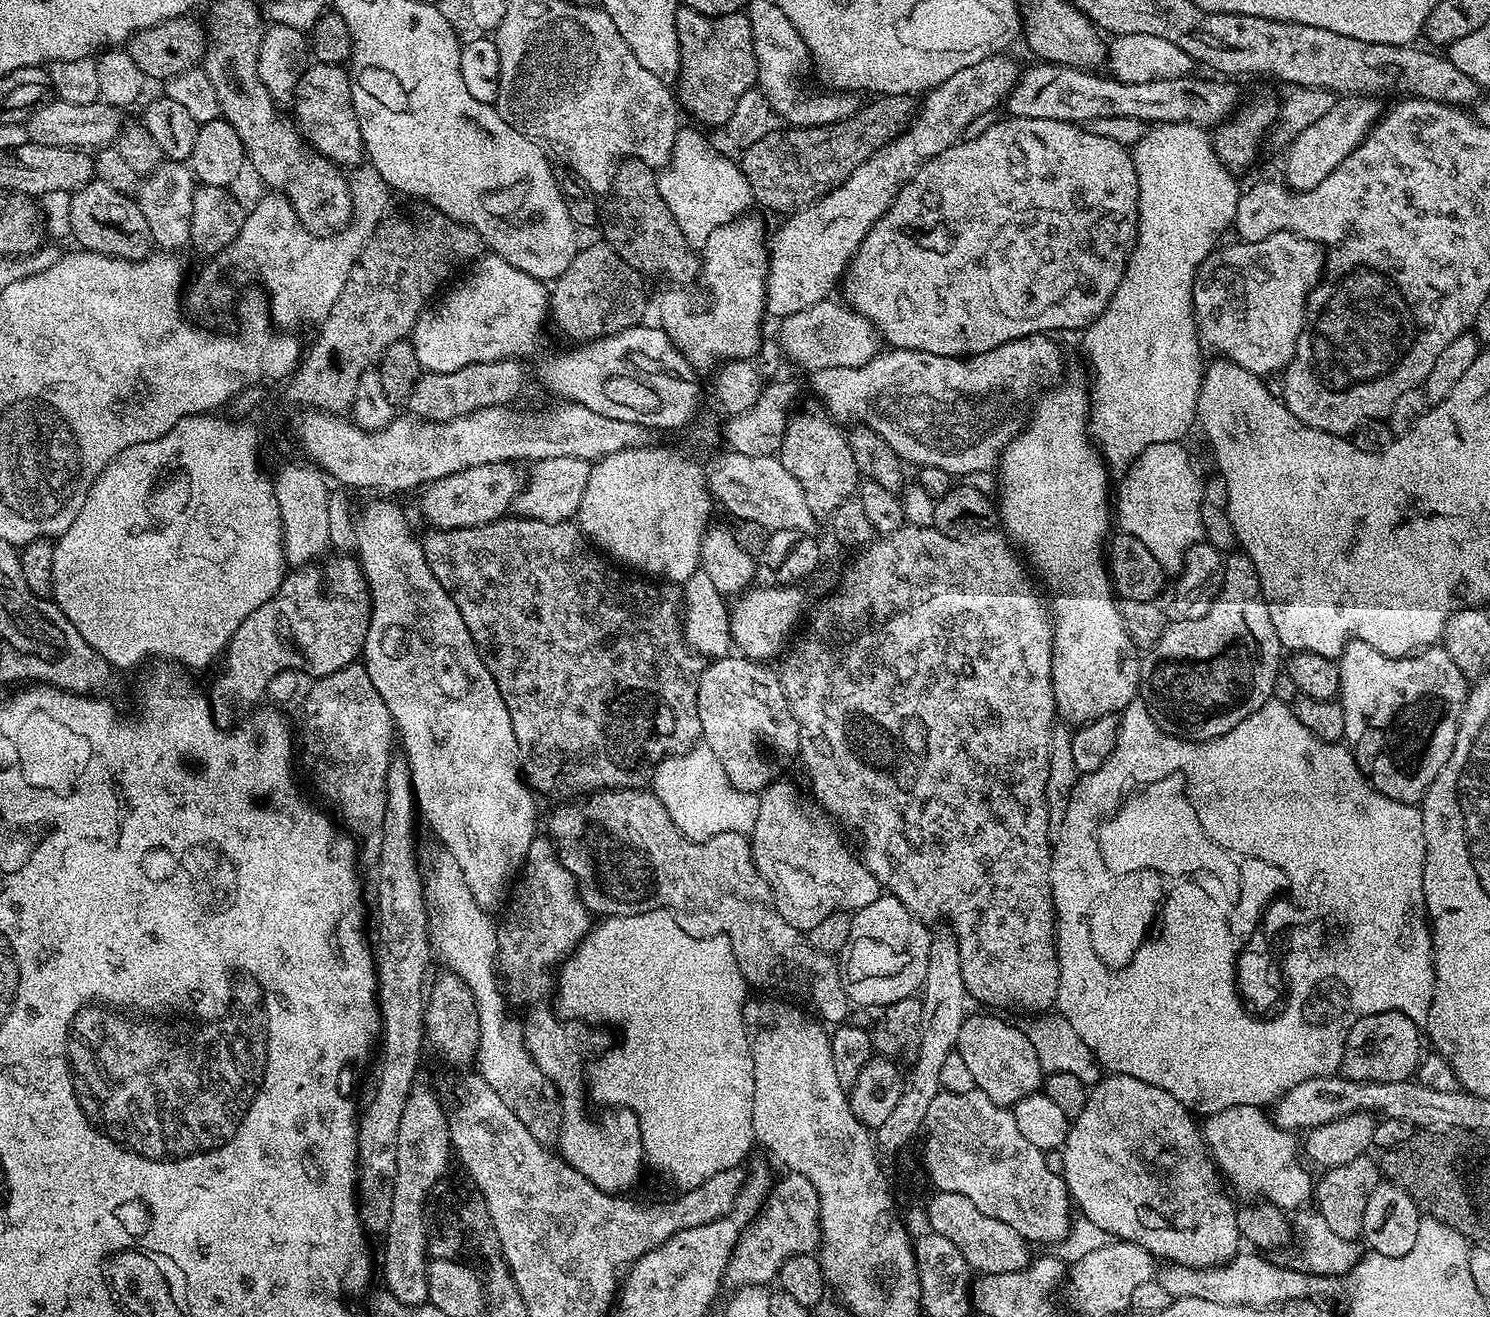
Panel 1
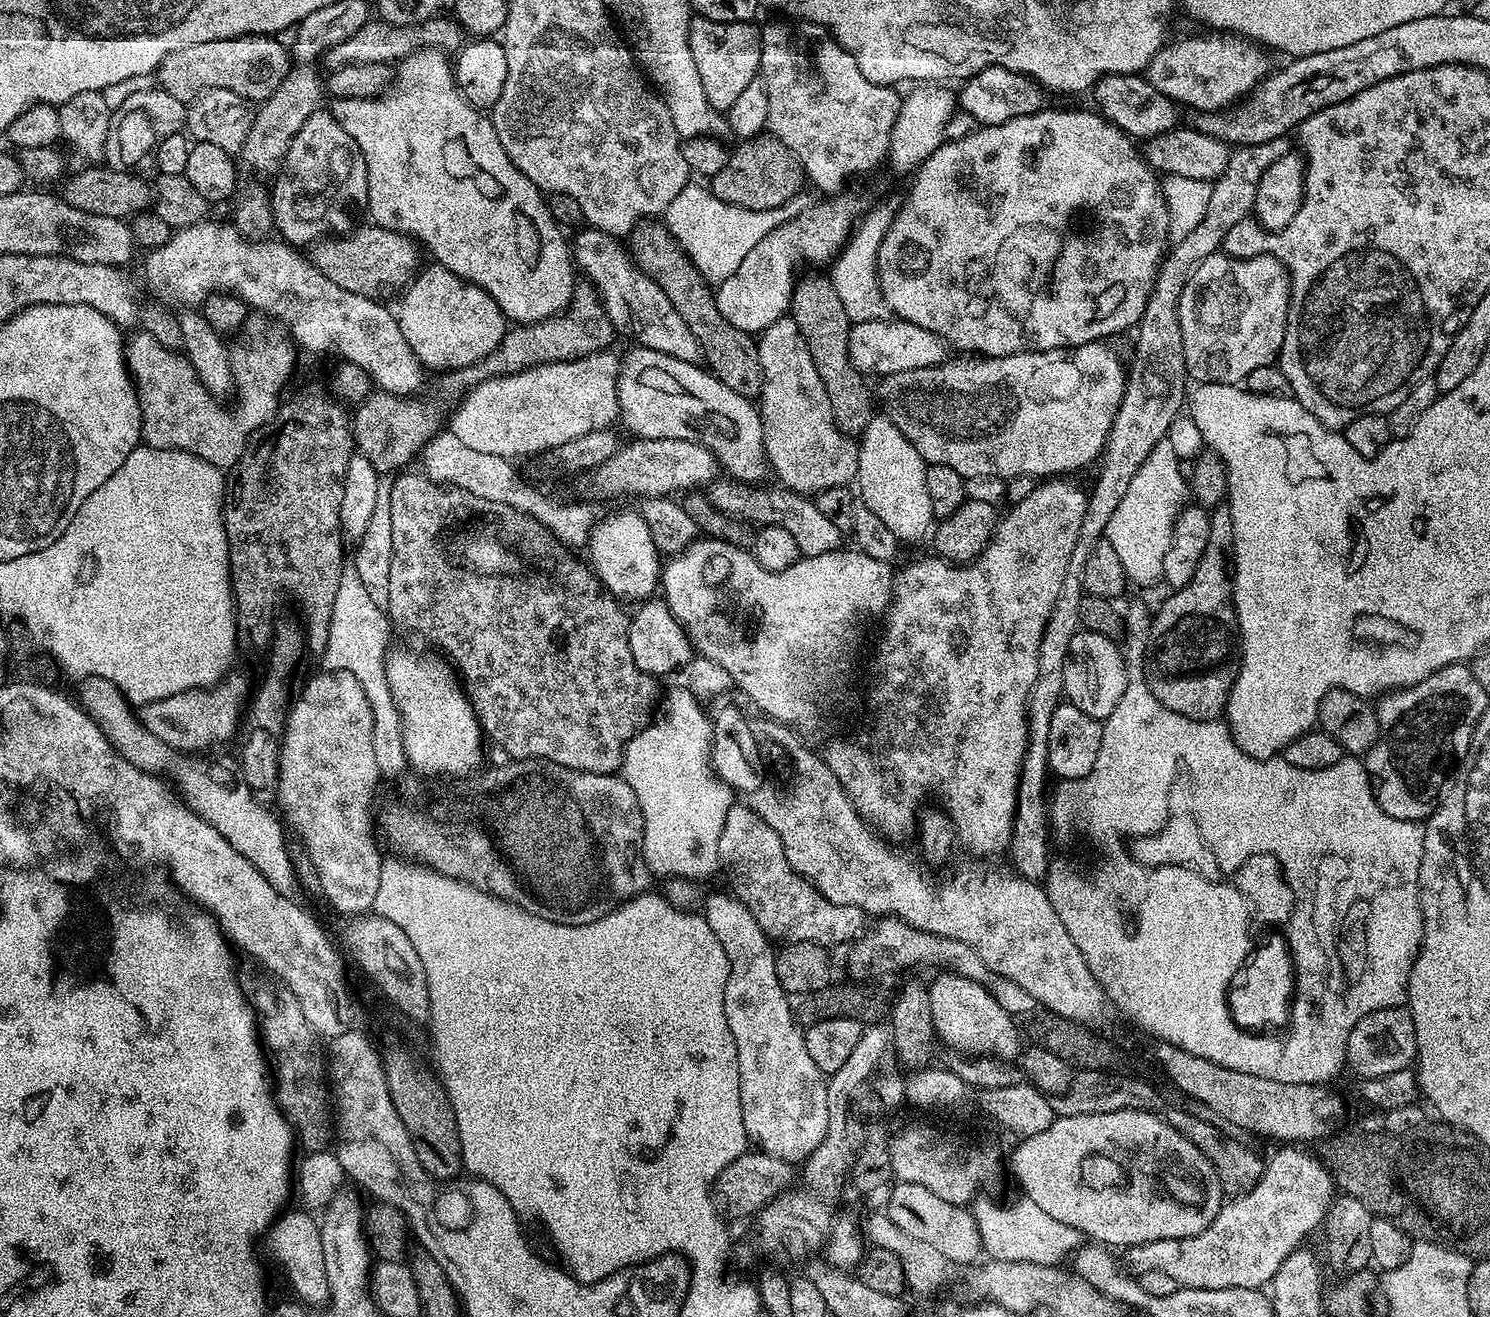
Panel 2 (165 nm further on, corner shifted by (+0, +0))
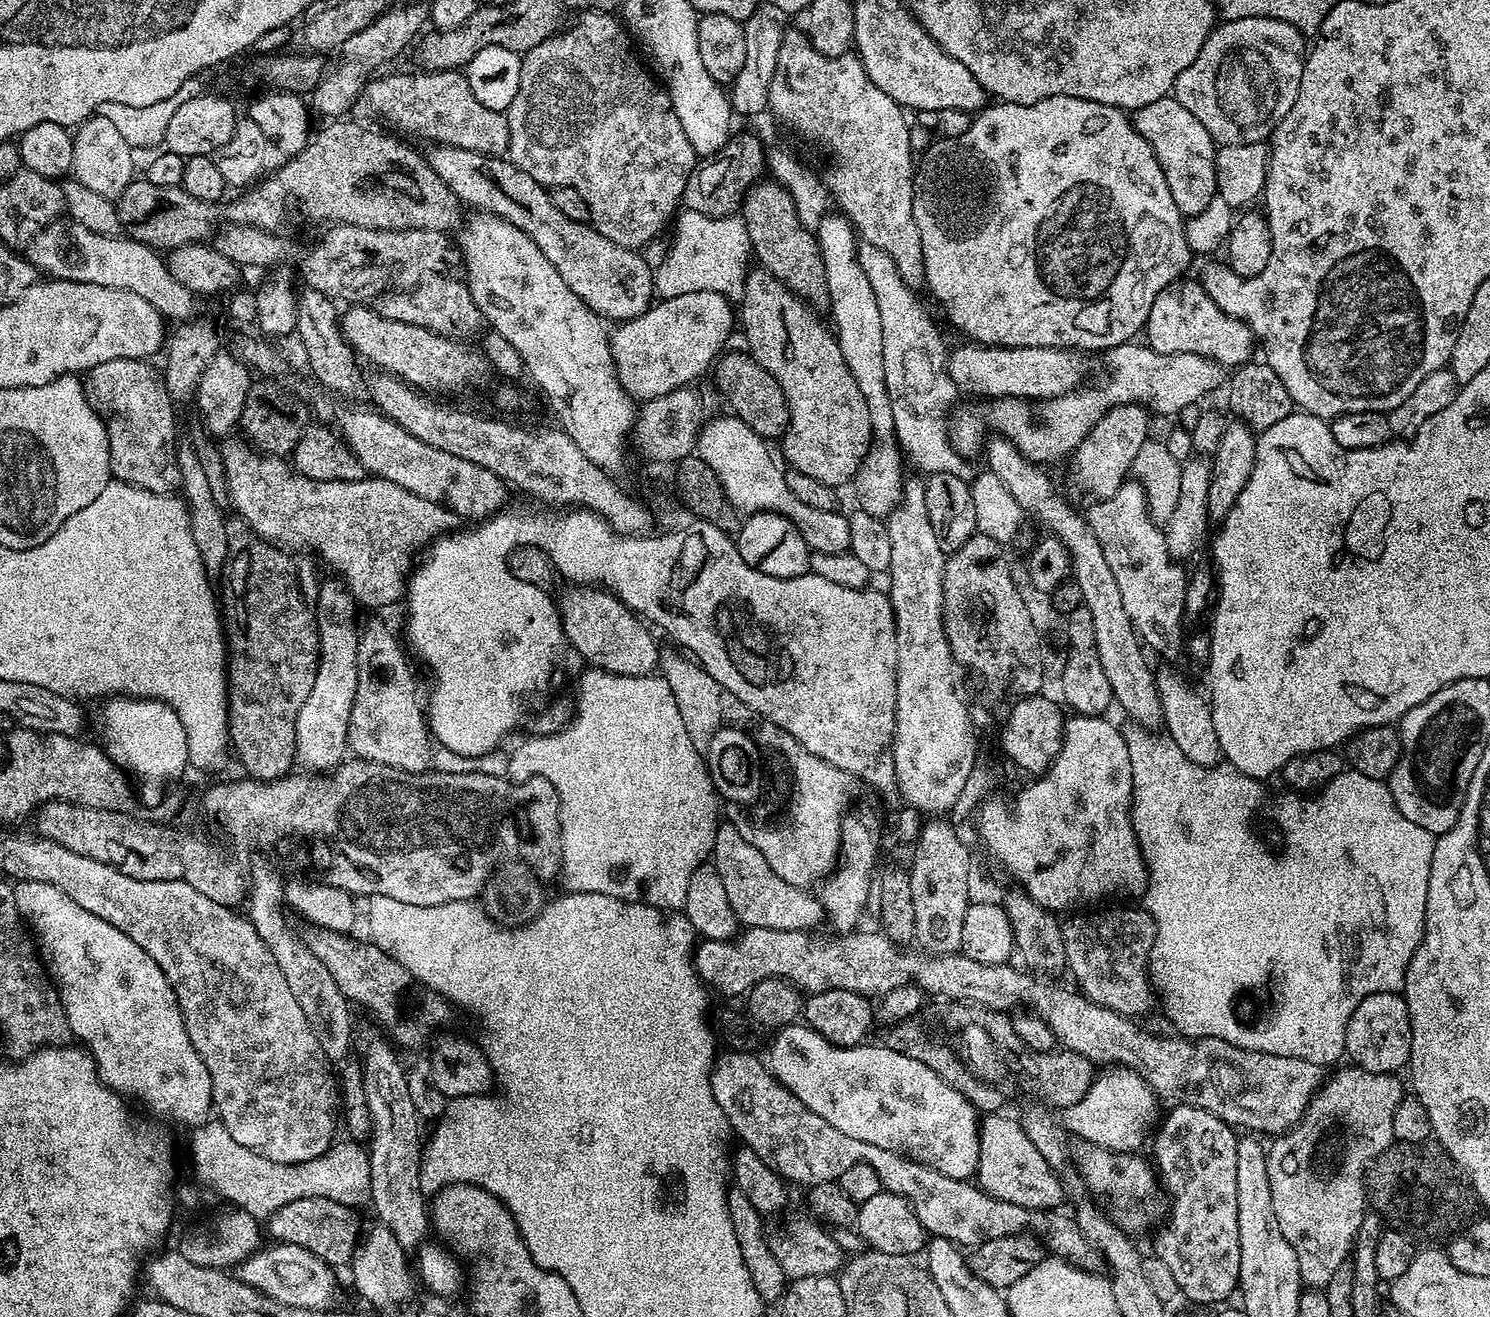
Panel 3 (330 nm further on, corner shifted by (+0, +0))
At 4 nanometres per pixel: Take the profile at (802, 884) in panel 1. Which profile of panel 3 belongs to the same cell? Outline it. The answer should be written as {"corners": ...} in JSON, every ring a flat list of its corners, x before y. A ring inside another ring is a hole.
{"corners":[[731,822,717,827,711,859,722,878,722,886,726,886,726,898,730,898,730,906,741,925,799,932,815,929,815,924,822,920,824,906,819,899,811,891,782,882,782,878,770,870,770,862,766,862,766,858,762,858,762,854,758,854,746,838,742,838]]}

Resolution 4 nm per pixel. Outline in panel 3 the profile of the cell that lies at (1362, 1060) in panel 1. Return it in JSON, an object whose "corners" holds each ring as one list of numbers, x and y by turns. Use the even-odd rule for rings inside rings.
{"corners":[[1394,992,1370,994,1358,1002,1350,1022,1346,1026,1344,1050,1355,1067,1364,1068,1367,1072,1399,1073,1407,1065,1412,1049,1412,1031,1410,1014,1403,995]]}

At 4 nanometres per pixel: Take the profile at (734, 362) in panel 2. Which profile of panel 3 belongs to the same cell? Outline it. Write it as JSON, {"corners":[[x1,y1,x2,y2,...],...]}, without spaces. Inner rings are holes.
{"corners":[[725,351,715,361,716,384,720,387,722,395,728,399,731,415,737,416,742,422,746,422,763,440,769,442,779,441,788,428,790,422,790,410,786,402,786,394,782,394,782,386,755,358,747,351]]}

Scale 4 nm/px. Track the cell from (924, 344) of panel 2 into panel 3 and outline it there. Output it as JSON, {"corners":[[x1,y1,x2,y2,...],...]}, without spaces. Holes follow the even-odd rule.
{"corners":[[964,342,961,348,953,347,948,357,948,373,961,393,969,392,972,398,999,398,1018,396,1029,402,1043,402,1081,387,1084,380,1084,360,1079,351,1070,348,1000,348,997,344]]}

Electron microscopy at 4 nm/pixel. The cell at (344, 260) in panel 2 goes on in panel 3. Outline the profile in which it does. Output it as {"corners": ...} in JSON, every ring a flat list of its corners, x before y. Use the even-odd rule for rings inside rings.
{"corners":[[452,274,440,275,432,277,431,284,423,283,412,292,386,291,375,298,375,310,382,318,422,326,437,334,460,334,456,332,476,328,482,324,480,311,472,300,467,283,463,279,455,280,456,278]]}

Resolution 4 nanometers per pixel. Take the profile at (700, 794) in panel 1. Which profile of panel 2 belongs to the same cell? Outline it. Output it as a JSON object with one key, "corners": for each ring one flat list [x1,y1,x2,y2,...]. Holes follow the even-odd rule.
{"corners":[[679,686,680,688,672,688,668,692,668,697,663,697,662,708,664,704,664,713,660,717,657,715,651,722,645,723,643,727,637,731,636,737,624,748,624,763,622,765,622,775,624,781,634,790,634,794,638,798,638,806,640,813,644,819,642,825,642,855,644,863,648,866,649,873,656,872,663,878,679,878,682,880,701,881,702,876,712,876,721,867,720,855,718,854,718,838,722,838,722,826,726,822,726,814,732,809,734,803,734,793,723,779,718,775,717,769,712,767,712,726,709,713,703,712,701,703,696,699,687,686]]}

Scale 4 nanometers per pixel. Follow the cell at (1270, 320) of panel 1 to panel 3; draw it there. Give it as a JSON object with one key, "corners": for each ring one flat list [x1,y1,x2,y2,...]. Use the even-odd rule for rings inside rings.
{"corners":[[1178,278,1173,284,1168,284,1154,298,1154,306,1150,306,1148,323,1146,325,1146,343,1158,354,1199,354,1208,356,1221,366,1239,366,1247,364,1253,359,1252,344,1254,348,1254,337,1251,328,1243,321,1233,316,1227,316,1209,296,1204,293,1203,284,1195,279]]}

